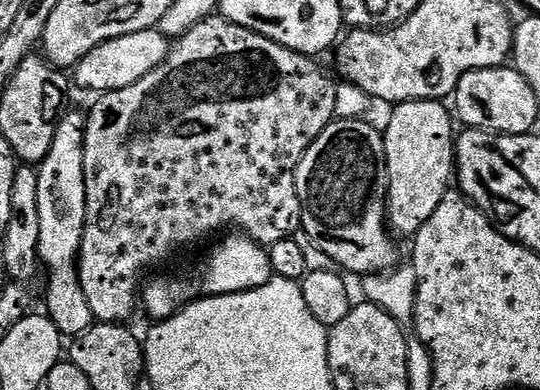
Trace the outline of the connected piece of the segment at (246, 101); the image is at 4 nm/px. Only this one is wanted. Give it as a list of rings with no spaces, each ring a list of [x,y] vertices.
[[[211,16],[177,39],[166,59],[152,72],[148,72],[144,80],[136,80],[136,84],[128,88],[105,91],[99,97],[102,99],[88,110],[84,140],[86,227],[82,253],[78,260],[78,275],[84,288],[84,296],[88,296],[88,304],[98,322],[129,323],[134,309],[139,309],[140,306],[142,273],[168,261],[173,256],[174,249],[186,250],[213,234],[221,235],[230,227],[241,228],[246,237],[259,246],[271,248],[270,246],[284,241],[285,238],[287,241],[296,231],[302,229],[302,205],[296,192],[296,168],[304,152],[308,152],[308,148],[316,140],[316,136],[320,136],[320,132],[324,132],[324,128],[328,128],[328,124],[335,121],[336,92],[339,87],[339,83],[333,82],[314,62],[317,61],[311,55],[298,54],[295,50],[289,50],[287,46],[281,46],[278,42],[260,36],[240,24],[232,24],[224,17]]]

